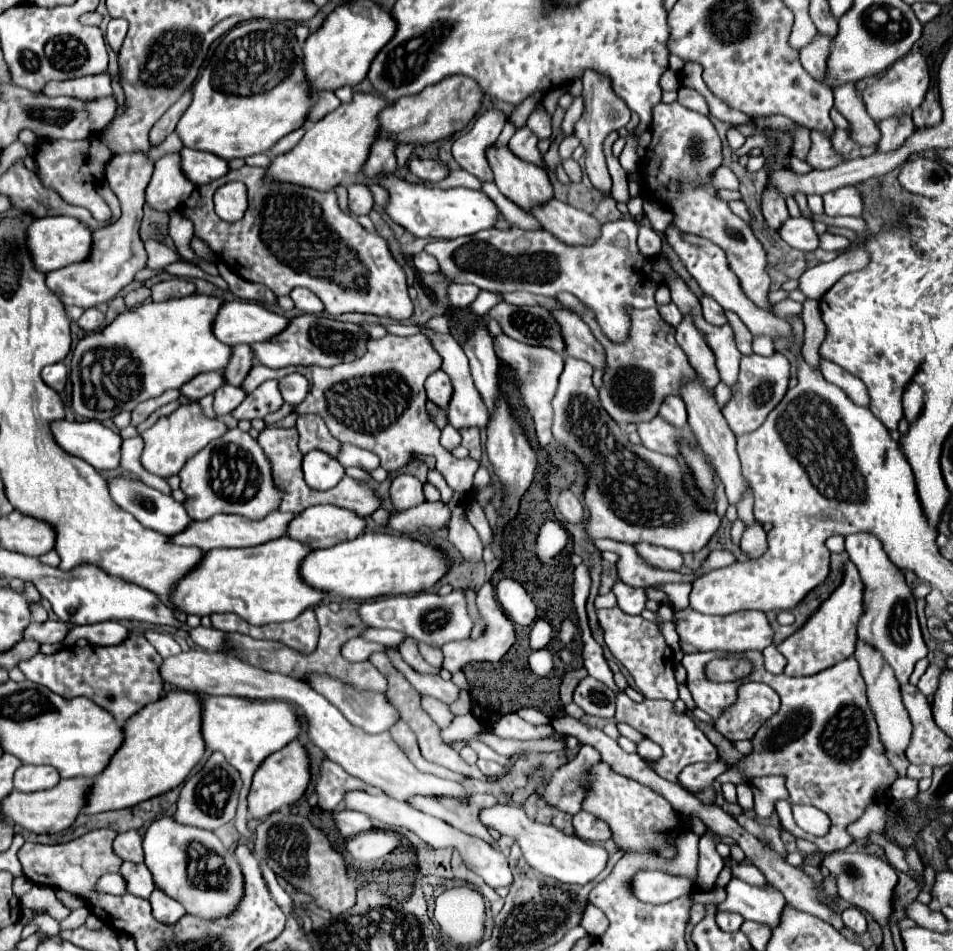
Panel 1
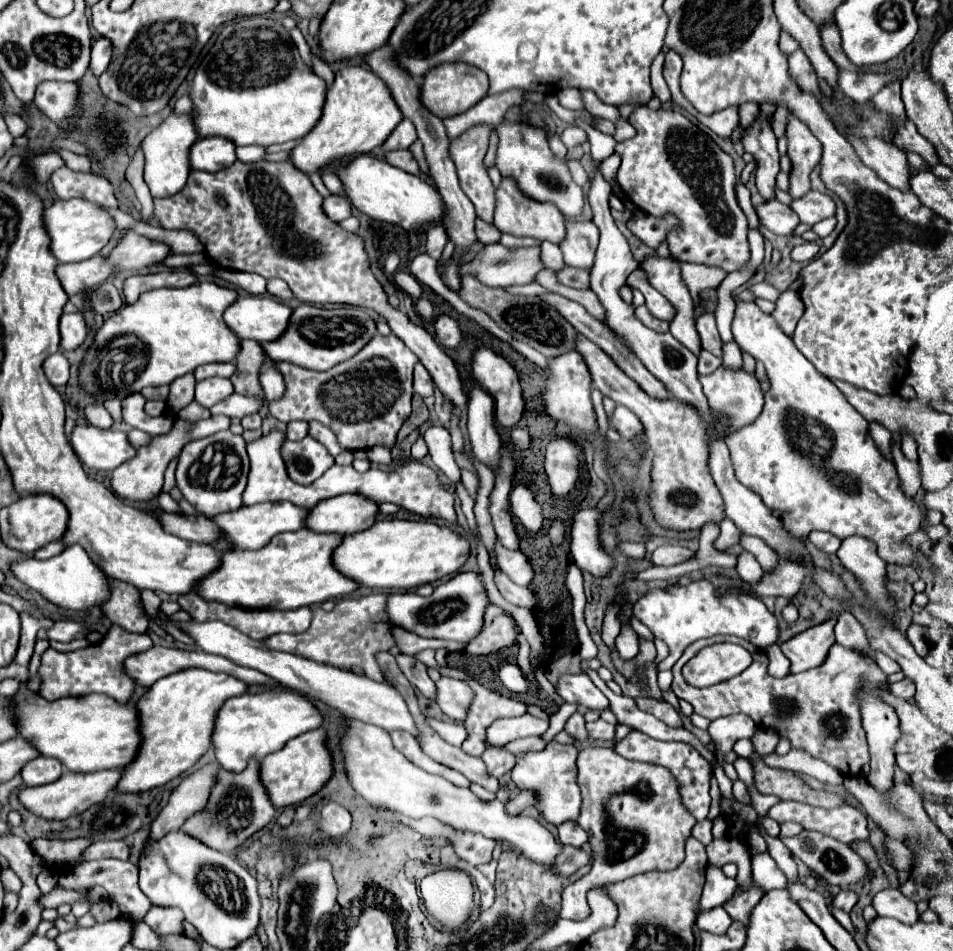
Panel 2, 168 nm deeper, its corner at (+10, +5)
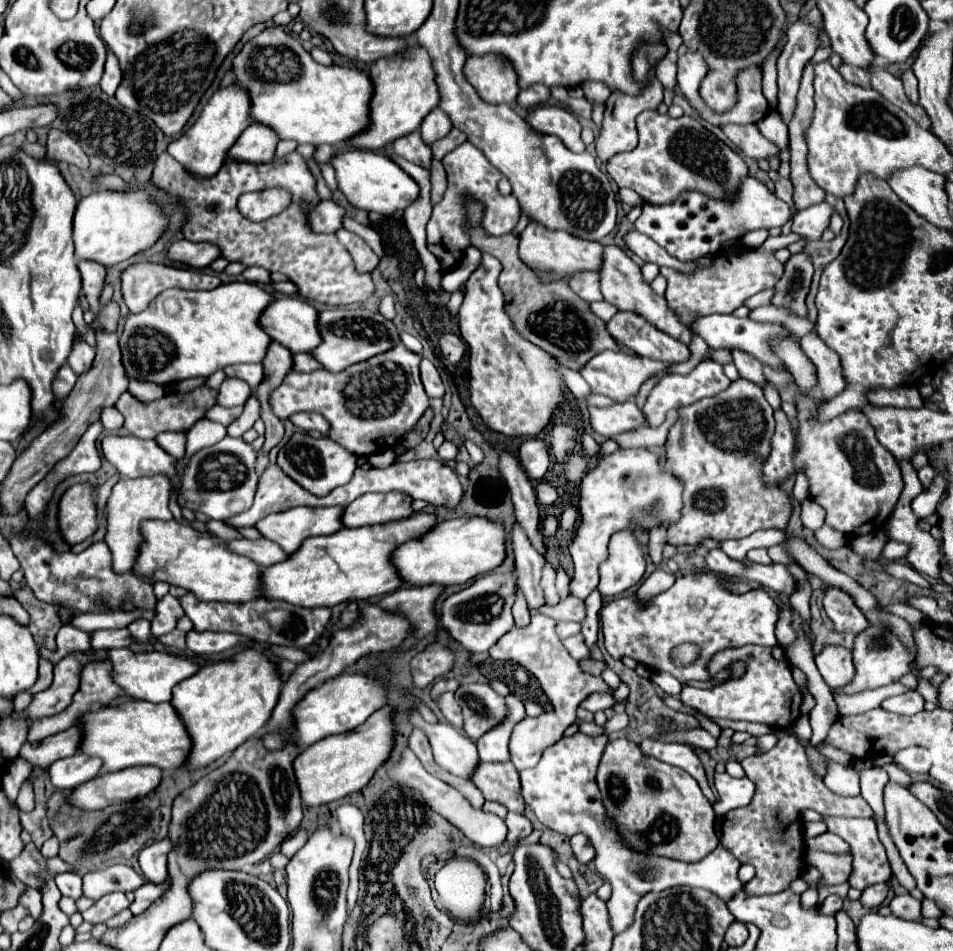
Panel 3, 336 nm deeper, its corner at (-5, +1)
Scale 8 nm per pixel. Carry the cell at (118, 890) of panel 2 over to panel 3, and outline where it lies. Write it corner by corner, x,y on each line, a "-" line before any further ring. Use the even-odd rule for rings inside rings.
115,864
99,872
89,872
85,874
83,882
83,892
87,898
99,900
103,894
109,892
133,892
143,884
143,878
127,864

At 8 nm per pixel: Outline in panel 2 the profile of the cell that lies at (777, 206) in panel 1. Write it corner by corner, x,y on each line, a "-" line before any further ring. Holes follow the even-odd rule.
762,104
762,116
752,124
752,128
742,136
744,150
758,160
756,168
756,188
758,194
768,202
774,200
774,180
780,172
780,154
776,150
776,136
766,122
768,114
774,114
772,104

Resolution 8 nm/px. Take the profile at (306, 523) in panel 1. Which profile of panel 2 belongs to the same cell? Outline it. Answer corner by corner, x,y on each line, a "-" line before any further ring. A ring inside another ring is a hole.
340,494
316,504
306,516
306,528
320,534
354,534
370,528
378,506
362,494

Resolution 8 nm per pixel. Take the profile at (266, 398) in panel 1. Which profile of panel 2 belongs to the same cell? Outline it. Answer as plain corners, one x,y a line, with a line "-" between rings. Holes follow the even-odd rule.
232,394
226,400
214,404
214,408
210,412
212,414
224,414
224,416
244,418
248,414
260,412
262,404
264,404
264,398
262,396
240,396
240,394

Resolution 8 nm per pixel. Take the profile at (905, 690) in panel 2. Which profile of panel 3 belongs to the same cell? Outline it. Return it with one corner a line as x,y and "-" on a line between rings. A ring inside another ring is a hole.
909,690
905,694
883,700
881,708
887,712
901,714
901,716
911,716
911,714
917,714
923,710
923,696
919,696
919,692
915,692
915,690

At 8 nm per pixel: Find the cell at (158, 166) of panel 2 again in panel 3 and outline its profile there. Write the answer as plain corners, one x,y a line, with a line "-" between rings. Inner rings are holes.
231,84
227,88
217,90
213,94
213,98
207,102
207,106
203,108
199,120
183,136
173,140
167,148
167,152
177,162
181,162
189,172
193,172
197,176
217,174
225,162
229,148
235,144
235,140
241,136
241,132
253,122
249,118
249,108
251,108
251,100
249,100
245,88

